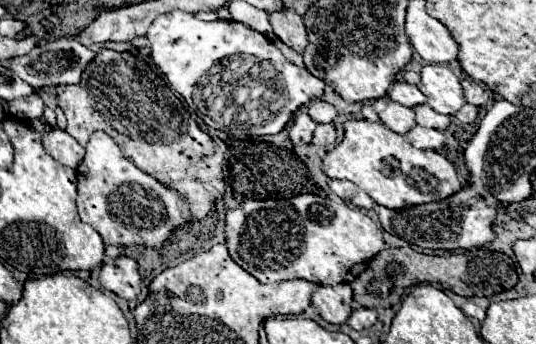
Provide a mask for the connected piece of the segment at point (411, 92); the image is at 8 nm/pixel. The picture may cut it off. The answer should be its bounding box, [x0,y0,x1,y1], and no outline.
[389,82,427,108]

